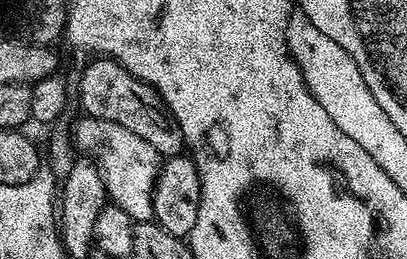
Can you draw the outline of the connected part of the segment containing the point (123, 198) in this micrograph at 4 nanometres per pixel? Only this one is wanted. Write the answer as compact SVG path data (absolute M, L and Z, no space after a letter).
M90 115L77 119L71 133L75 151L87 154L94 161L111 203L126 210L133 221L153 219L152 192L156 189L156 176L162 163L160 152L154 150L150 142L138 138L138 134L130 134L126 126L118 126L118 122L106 122Z

